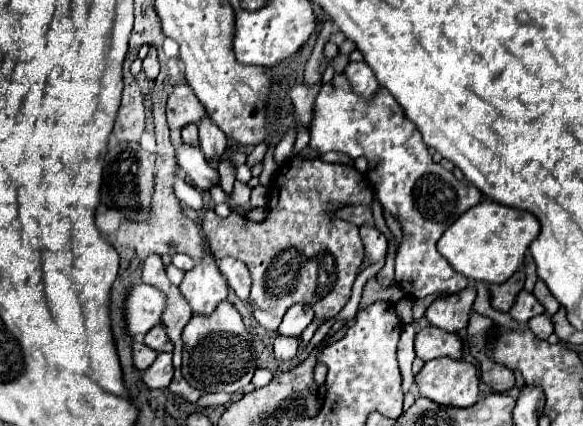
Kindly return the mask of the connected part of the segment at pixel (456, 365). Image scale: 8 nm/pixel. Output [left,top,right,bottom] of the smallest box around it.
[416,357,478,407]

